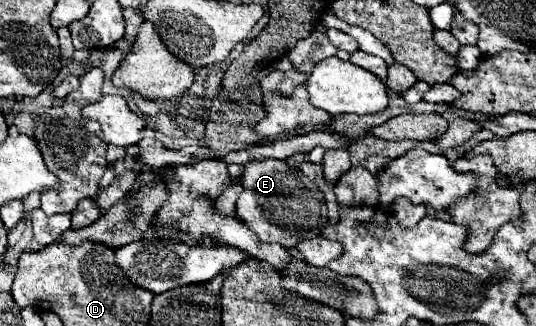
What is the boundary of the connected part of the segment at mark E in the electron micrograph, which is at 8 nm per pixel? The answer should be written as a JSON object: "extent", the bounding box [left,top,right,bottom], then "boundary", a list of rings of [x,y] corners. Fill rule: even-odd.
{"extent":[236,159,328,247],"boundary":[[[252,159],[252,161],[244,163],[242,169],[244,171],[242,171],[242,177],[238,177],[238,183],[244,187],[244,191],[236,199],[236,215],[262,241],[278,243],[282,247],[294,247],[300,239],[310,239],[312,235],[318,235],[320,233],[318,229],[328,223],[326,205],[324,205],[322,197],[316,197],[316,195],[320,195],[316,183],[312,179],[308,179],[298,167],[292,167],[286,161],[278,161],[278,159]],[[292,203],[302,203],[304,209],[294,209],[294,211],[304,211],[304,213],[298,213],[296,217],[292,217],[292,211],[290,211],[290,215],[288,215],[288,205],[292,205]]]}

